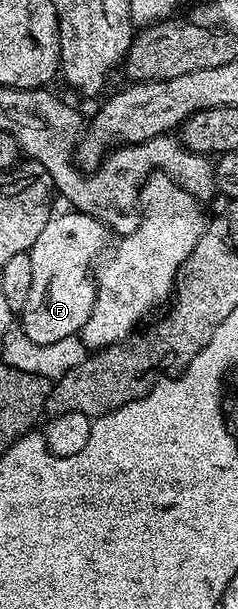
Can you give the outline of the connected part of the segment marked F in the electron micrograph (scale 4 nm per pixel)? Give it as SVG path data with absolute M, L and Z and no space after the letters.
M65 211L59 216L58 213L51 215L44 230L40 230L40 238L36 238L29 251L32 258L32 290L20 313L20 327L37 344L51 344L60 342L60 338L78 336L84 322L88 322L88 314L92 314L94 305L96 284L92 279L90 263L106 240L103 221L86 212Z

